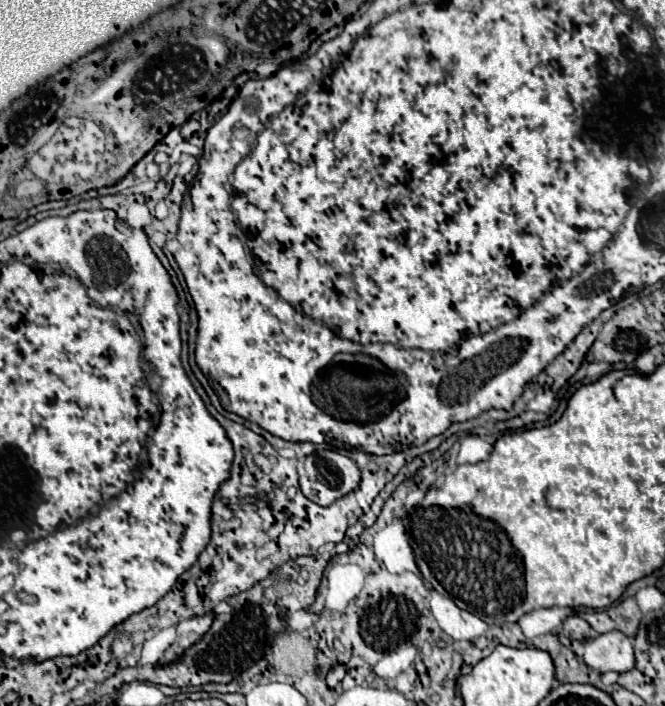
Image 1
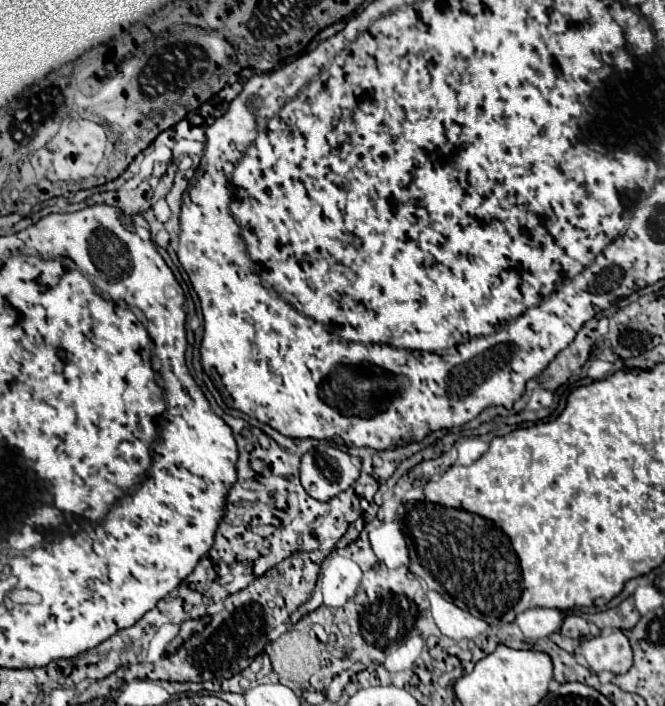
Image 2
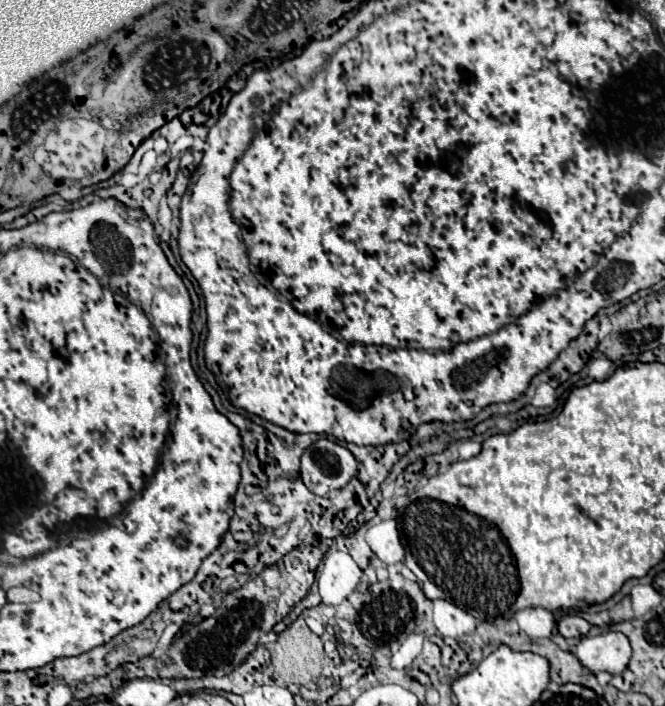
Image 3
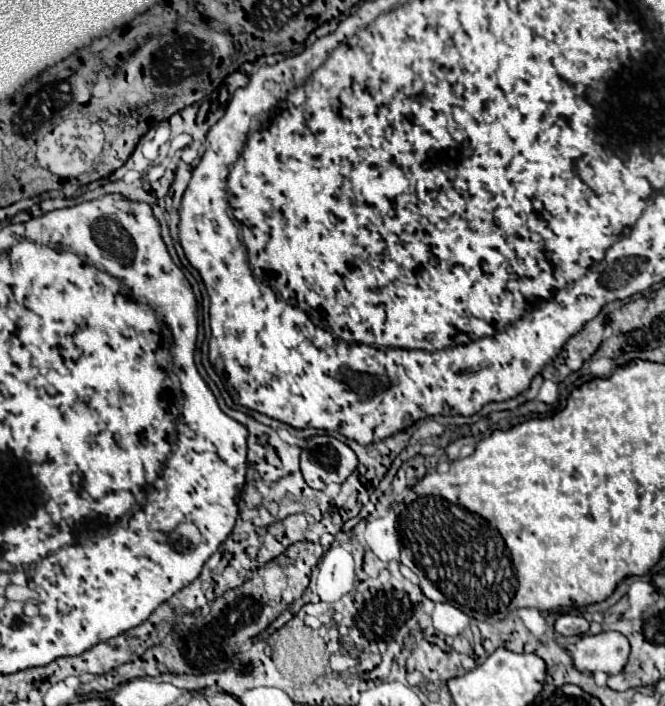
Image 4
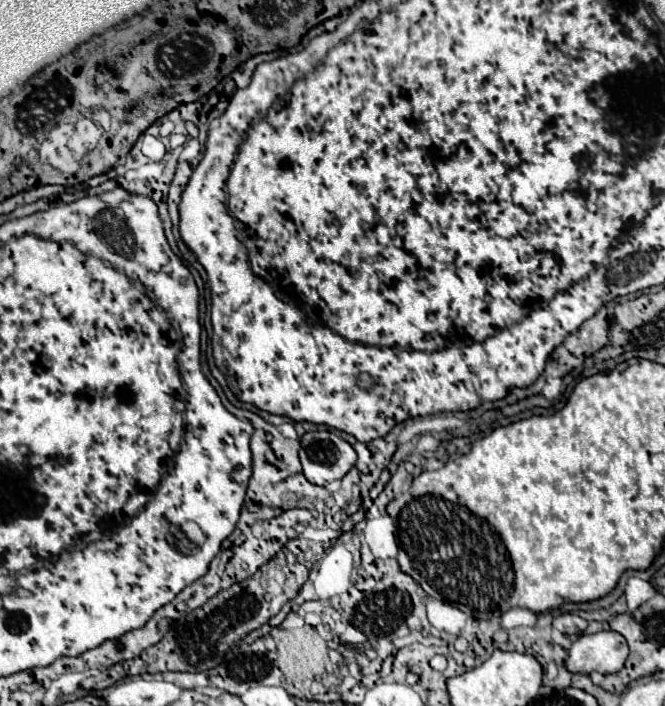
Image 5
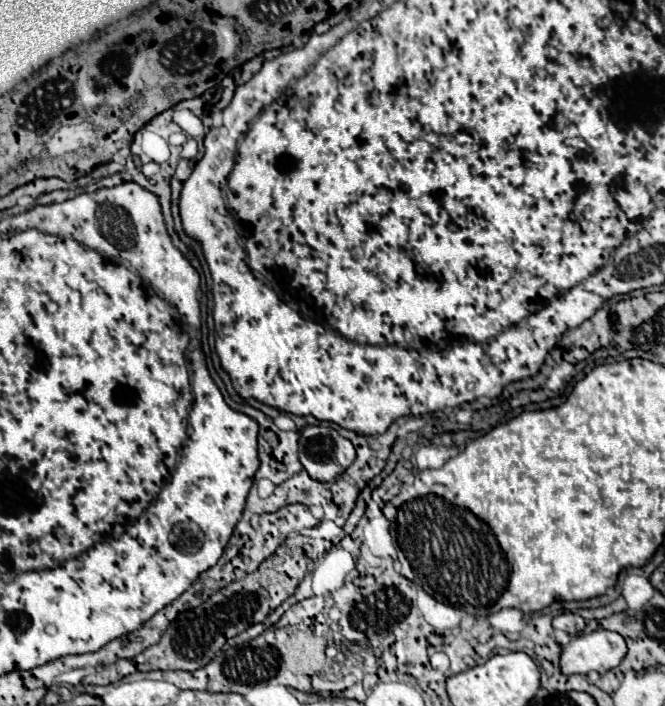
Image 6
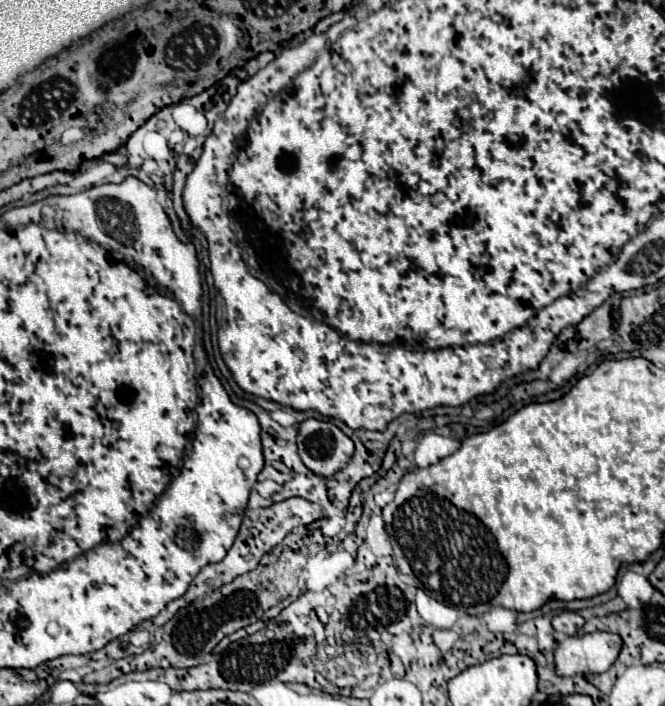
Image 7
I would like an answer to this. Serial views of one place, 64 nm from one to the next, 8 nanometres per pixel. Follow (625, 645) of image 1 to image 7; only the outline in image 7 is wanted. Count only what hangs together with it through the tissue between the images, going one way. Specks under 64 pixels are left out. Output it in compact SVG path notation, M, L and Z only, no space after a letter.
M592 632L586 636L568 636L558 642L554 650L554 668L558 676L602 674L606 672L618 652L622 640L610 632Z

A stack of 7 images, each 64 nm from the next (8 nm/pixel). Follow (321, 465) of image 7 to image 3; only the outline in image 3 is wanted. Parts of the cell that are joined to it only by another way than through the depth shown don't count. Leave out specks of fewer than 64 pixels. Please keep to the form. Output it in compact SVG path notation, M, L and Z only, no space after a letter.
M326 436L318 438L302 454L300 476L306 488L318 496L334 488L344 488L356 472L358 462L352 452Z

